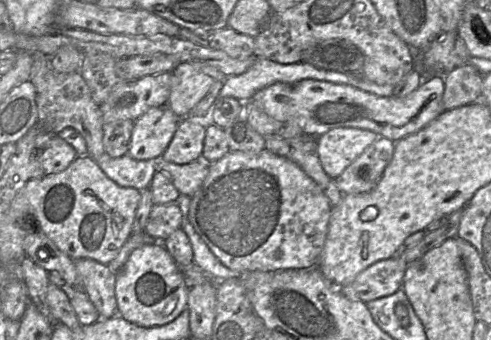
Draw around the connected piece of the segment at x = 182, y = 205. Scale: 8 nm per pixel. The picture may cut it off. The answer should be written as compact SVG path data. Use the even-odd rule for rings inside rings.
M180 194L177 204L182 213L181 228L190 240L194 262L208 275L216 281L224 281L229 277L238 276L234 271L223 265L220 260L212 253L207 244L194 229L189 219L190 197Z

